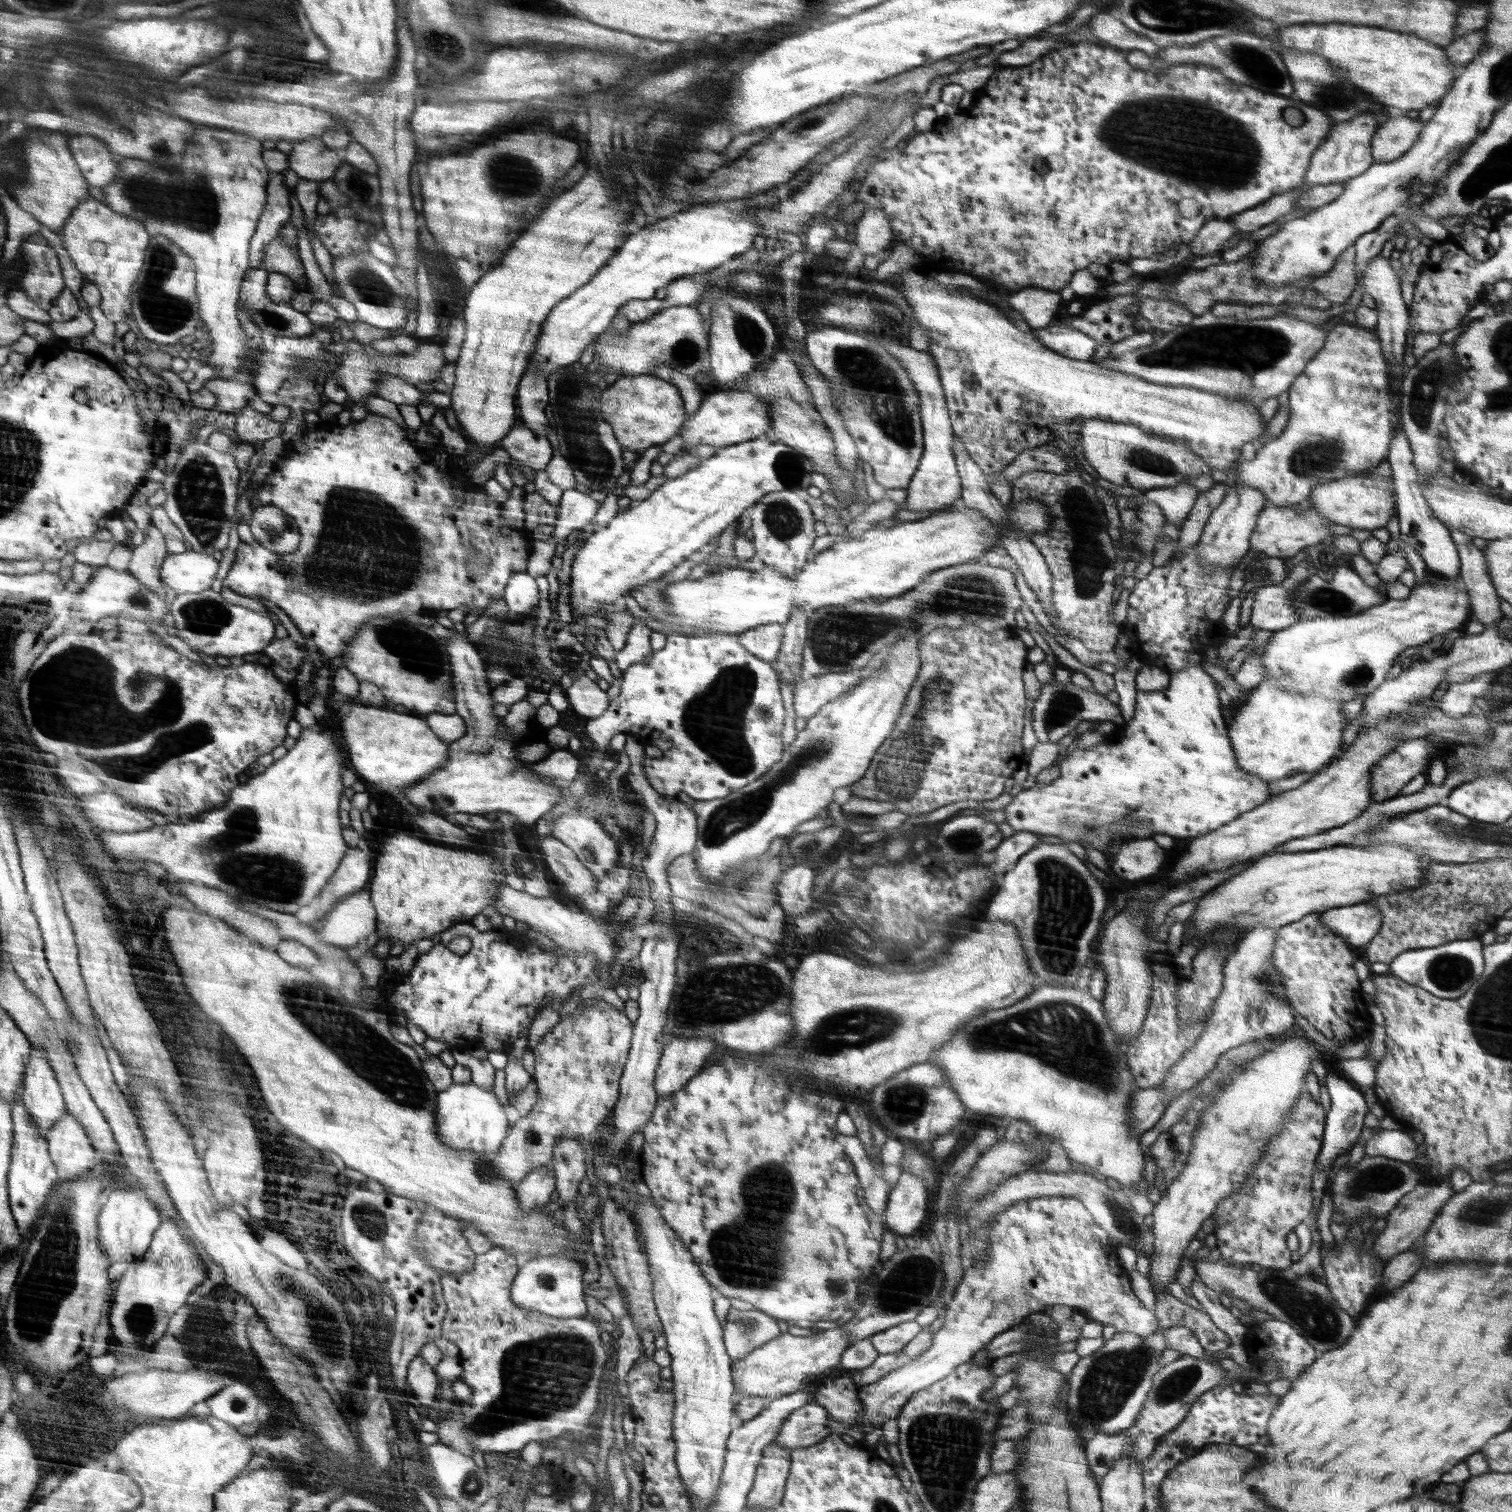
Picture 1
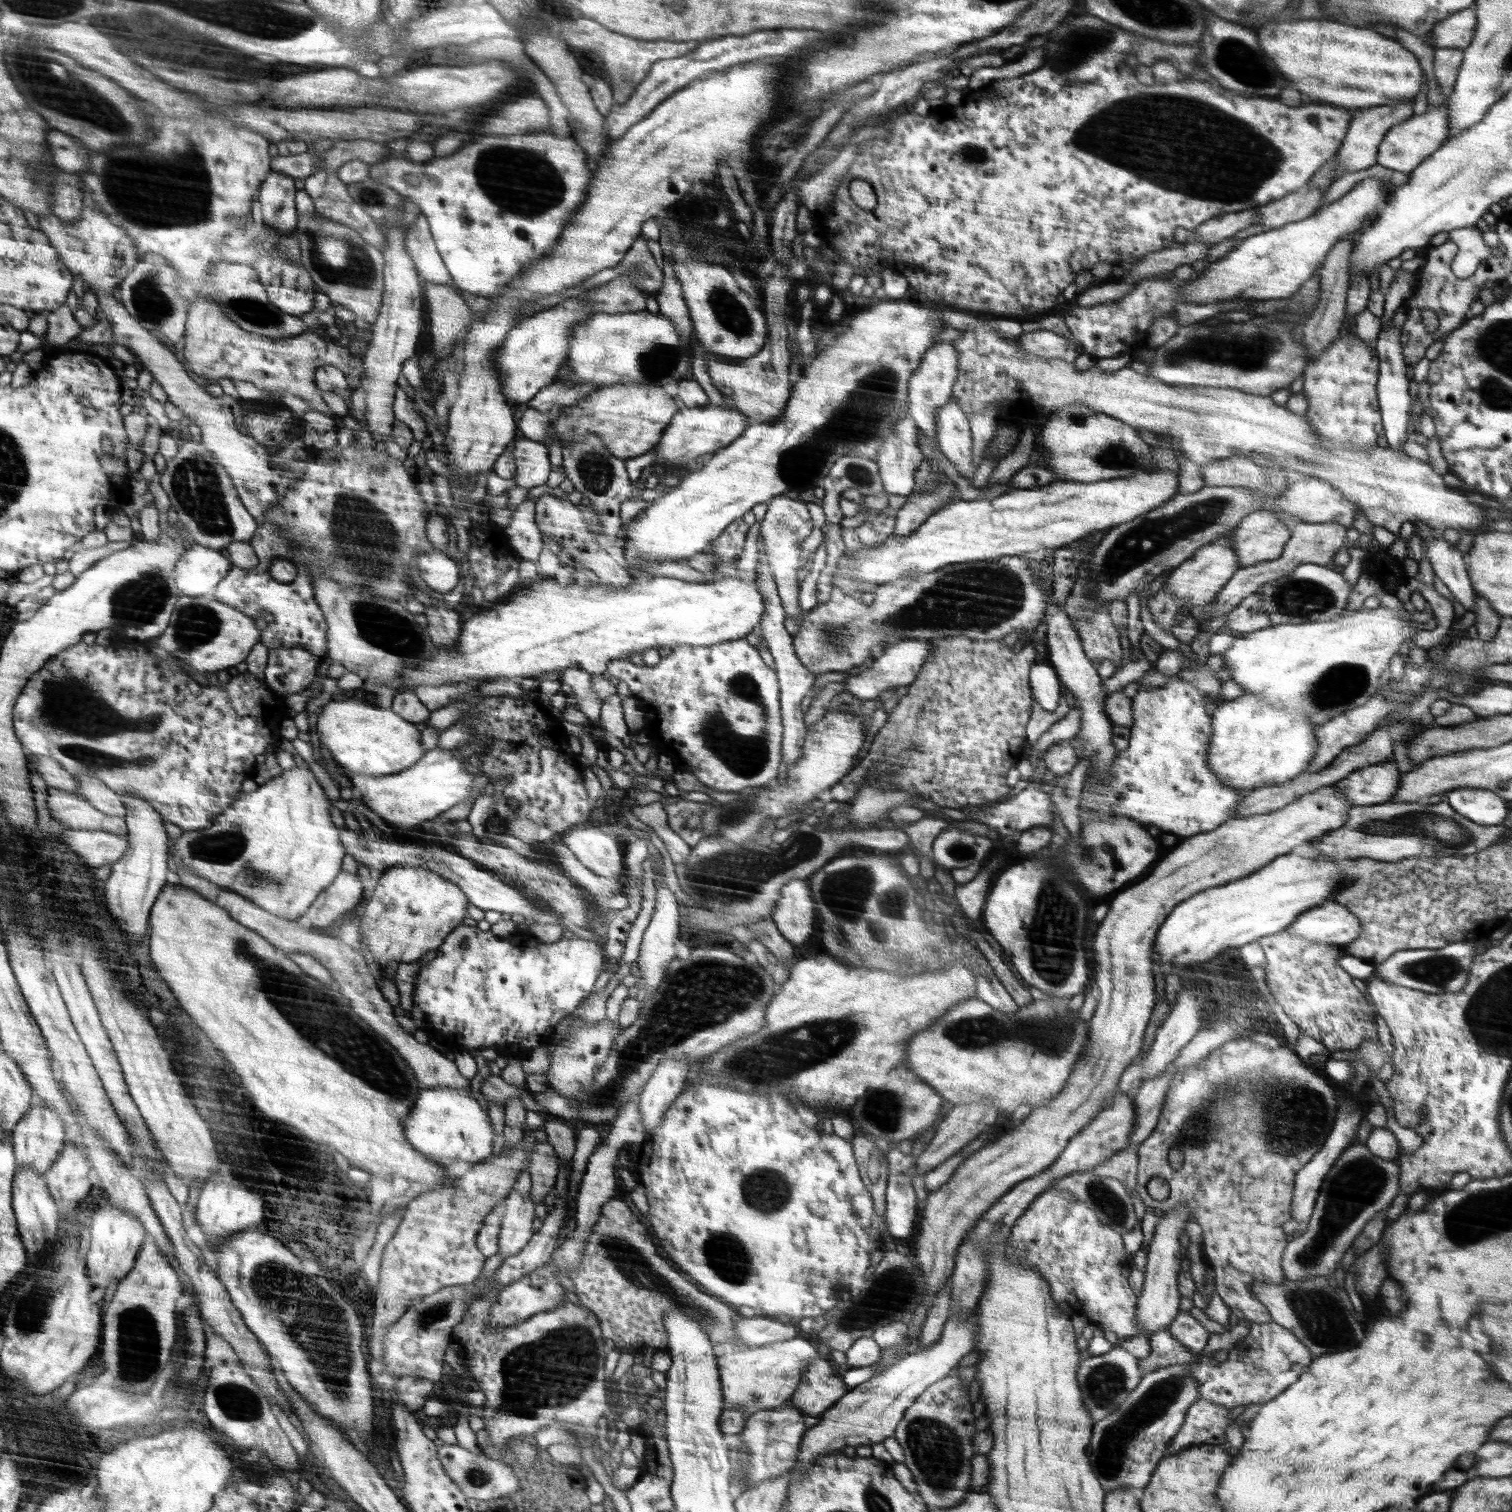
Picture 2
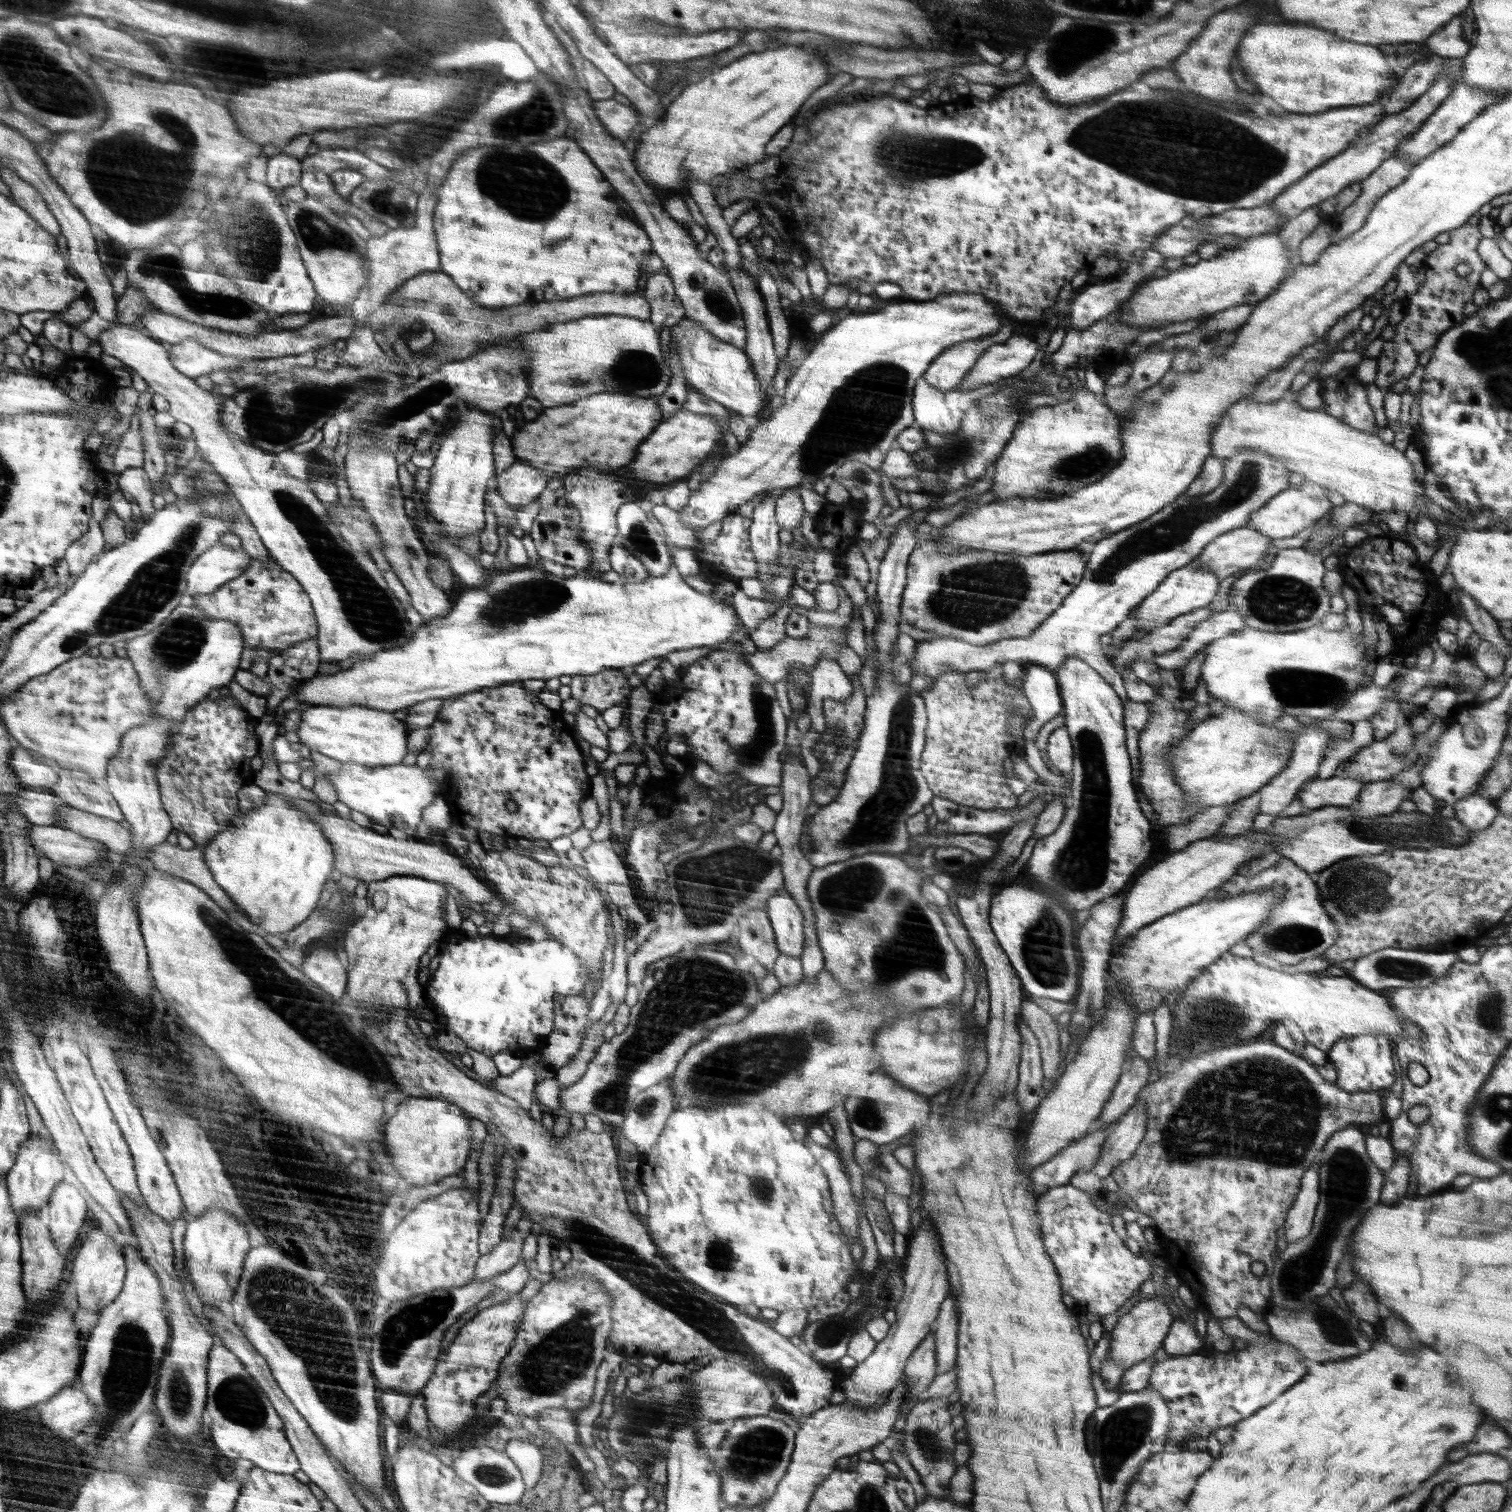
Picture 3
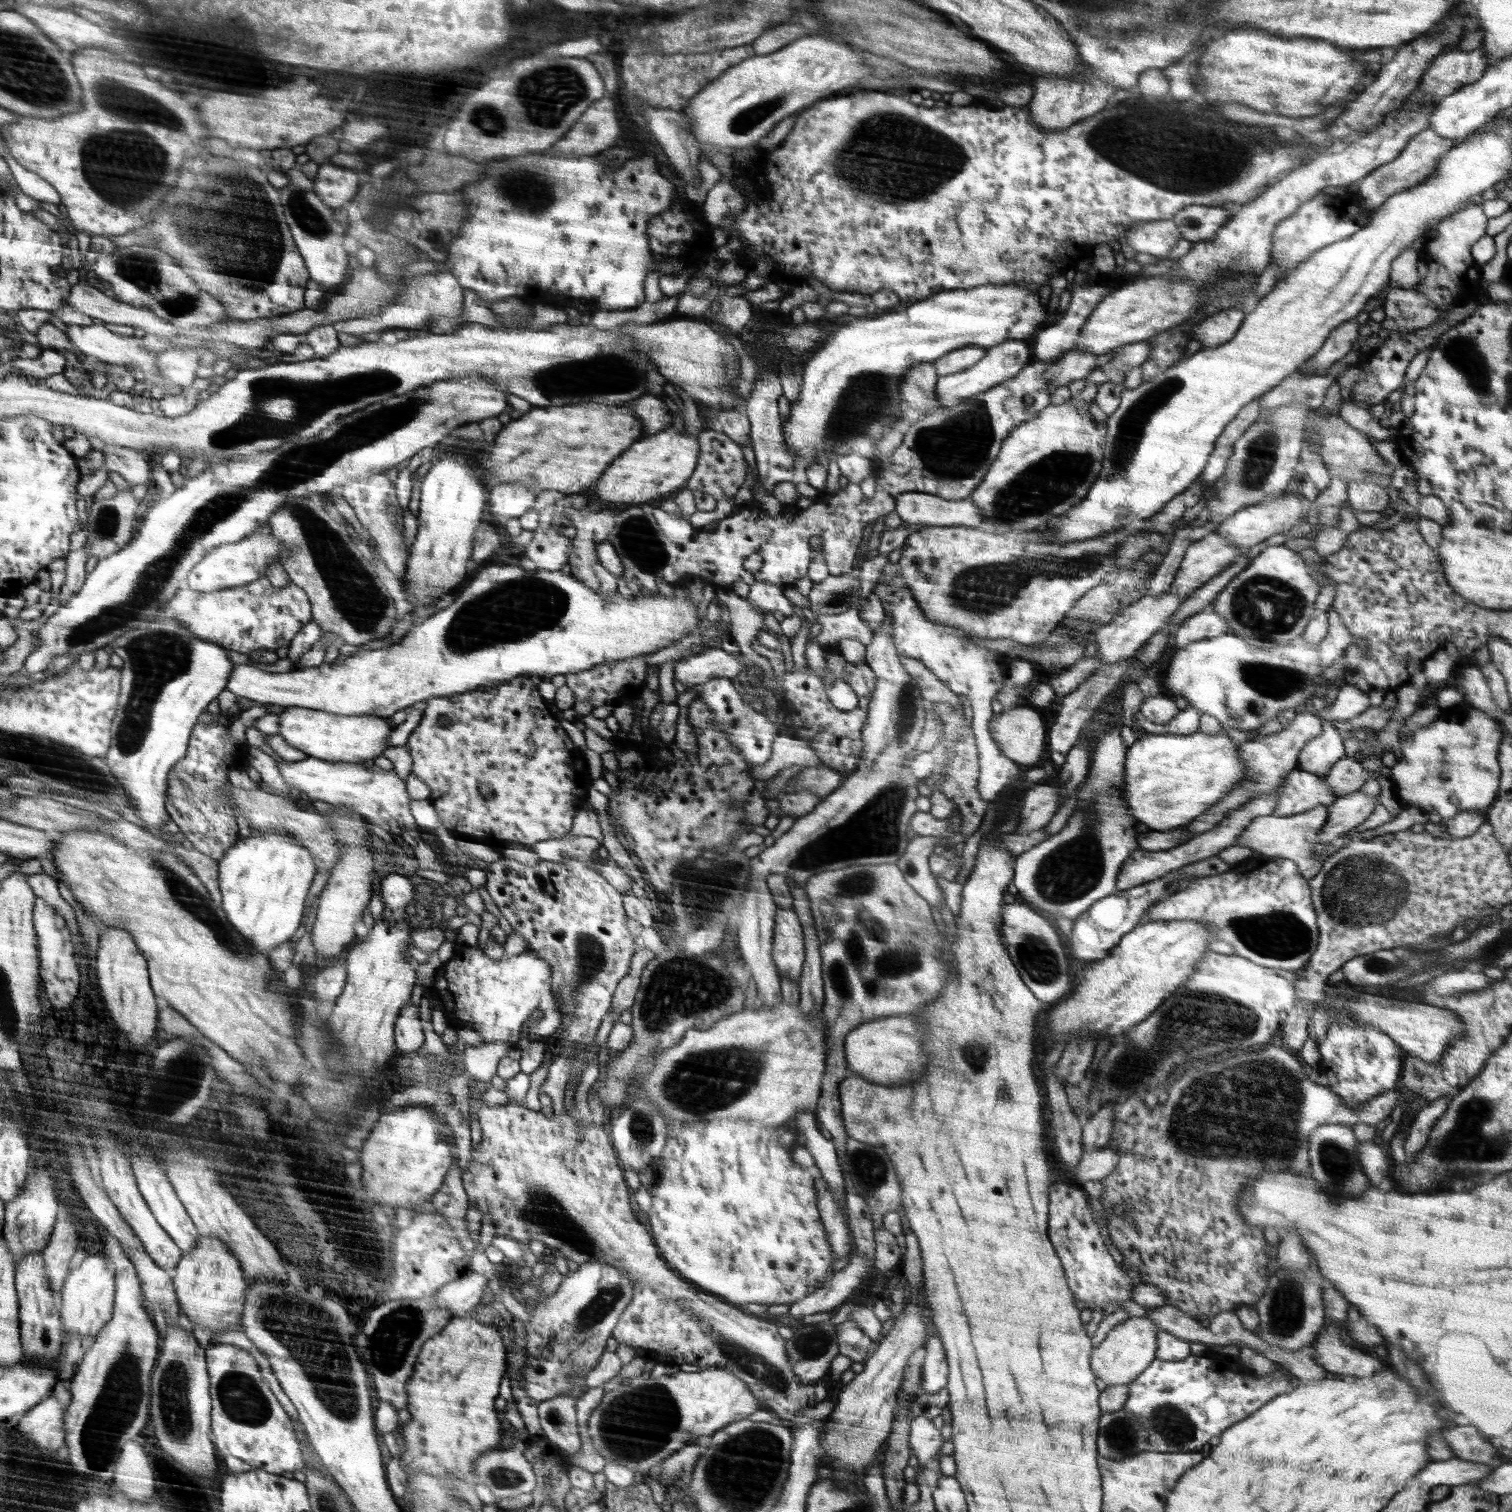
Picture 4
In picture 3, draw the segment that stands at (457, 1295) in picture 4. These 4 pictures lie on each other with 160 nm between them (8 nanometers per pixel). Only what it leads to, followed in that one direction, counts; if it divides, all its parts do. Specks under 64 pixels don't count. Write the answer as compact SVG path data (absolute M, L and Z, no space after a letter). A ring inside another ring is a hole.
M517 1226L508 1237L502 1236L501 1241L492 1252L481 1255L481 1258L478 1259L476 1271L470 1282L490 1280L493 1276L500 1276L510 1270L510 1267L519 1262L524 1239Z

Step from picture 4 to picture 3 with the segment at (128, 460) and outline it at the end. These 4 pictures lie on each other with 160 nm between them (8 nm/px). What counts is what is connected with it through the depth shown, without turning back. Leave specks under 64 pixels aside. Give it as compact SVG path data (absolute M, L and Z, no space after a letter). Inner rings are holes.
M145 468L128 469L125 474L120 476L120 488L136 498L146 521L153 519L159 510L154 506L156 492Z

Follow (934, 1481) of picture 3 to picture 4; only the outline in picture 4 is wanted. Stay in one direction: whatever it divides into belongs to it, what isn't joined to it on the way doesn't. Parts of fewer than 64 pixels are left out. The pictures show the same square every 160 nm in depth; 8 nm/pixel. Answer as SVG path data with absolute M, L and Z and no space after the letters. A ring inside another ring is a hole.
M917 1416L910 1423L909 1444L919 1464L928 1470L939 1470L940 1456L936 1453L943 1446L941 1430L934 1427L929 1417Z

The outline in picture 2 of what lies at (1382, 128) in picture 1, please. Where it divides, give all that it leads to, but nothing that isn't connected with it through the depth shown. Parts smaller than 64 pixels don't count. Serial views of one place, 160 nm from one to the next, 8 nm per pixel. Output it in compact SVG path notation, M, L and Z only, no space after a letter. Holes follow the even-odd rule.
M1446 101L1437 107L1427 109L1423 114L1413 114L1408 120L1391 126L1379 144L1377 163L1380 166L1408 174L1424 159L1436 152L1449 136L1449 108Z

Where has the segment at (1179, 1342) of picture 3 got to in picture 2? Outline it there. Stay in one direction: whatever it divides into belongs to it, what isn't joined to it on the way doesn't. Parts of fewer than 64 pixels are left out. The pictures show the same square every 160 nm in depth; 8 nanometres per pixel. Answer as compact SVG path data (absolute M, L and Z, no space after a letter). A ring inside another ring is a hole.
M1179 1311L1166 1329L1189 1350L1200 1354L1210 1336L1210 1332L1192 1317L1190 1311Z

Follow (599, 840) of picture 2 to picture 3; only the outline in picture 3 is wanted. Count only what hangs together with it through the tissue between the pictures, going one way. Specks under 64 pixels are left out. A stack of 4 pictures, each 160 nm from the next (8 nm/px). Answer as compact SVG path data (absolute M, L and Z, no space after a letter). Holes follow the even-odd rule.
M592 841L584 846L586 849L581 854L586 861L585 868L597 883L632 882L631 873L624 859L612 849L610 841Z

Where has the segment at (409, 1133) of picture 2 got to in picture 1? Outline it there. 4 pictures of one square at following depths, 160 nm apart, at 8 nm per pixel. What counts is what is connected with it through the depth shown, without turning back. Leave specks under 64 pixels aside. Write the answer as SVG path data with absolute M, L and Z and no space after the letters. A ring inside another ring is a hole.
M474 1083L454 1084L437 1094L437 1136L454 1150L493 1155L501 1150L508 1132L508 1118L492 1092Z

